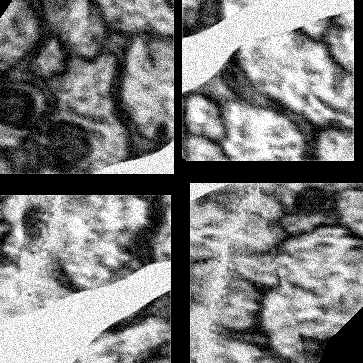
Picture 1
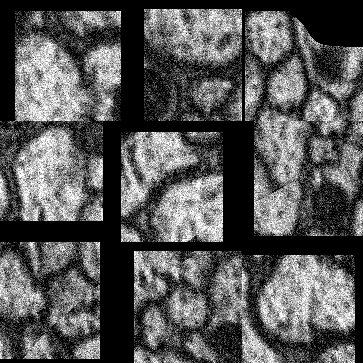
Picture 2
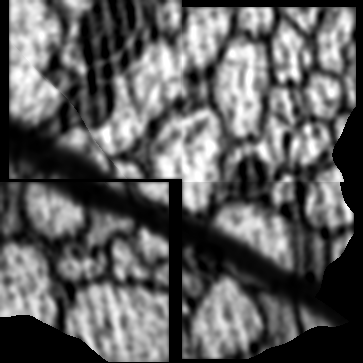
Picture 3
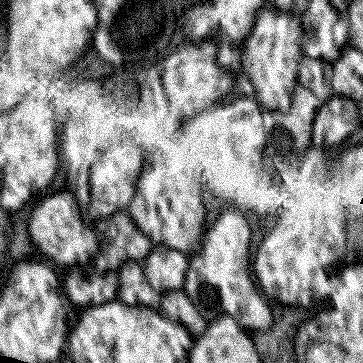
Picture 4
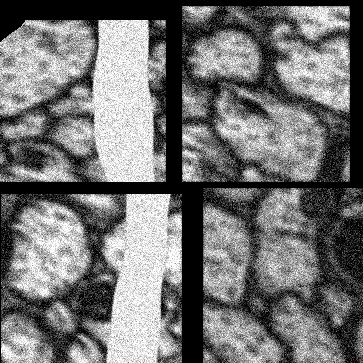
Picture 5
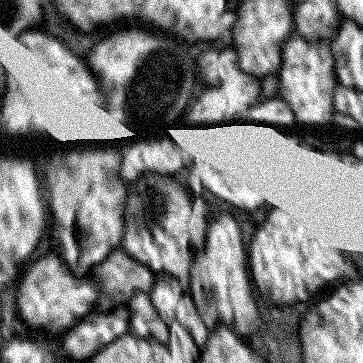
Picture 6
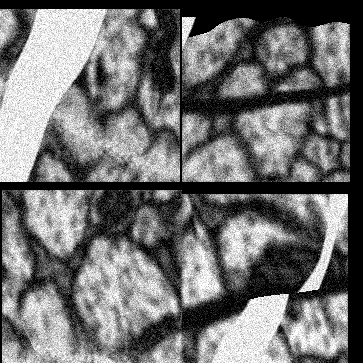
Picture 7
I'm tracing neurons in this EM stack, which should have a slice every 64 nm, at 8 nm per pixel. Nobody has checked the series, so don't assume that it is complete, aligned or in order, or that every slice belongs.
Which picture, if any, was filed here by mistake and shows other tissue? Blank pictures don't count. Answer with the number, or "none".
none

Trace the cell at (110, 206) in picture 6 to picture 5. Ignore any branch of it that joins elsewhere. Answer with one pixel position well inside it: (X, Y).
(284, 137)

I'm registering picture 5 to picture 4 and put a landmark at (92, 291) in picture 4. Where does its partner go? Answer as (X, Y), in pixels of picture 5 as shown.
(159, 62)

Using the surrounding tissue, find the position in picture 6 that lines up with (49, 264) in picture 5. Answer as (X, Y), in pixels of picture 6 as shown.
(304, 250)

